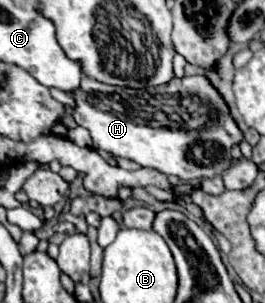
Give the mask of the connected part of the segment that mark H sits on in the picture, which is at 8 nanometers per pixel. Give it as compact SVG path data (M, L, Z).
M84 76L72 98L76 102L72 118L90 132L94 150L128 158L162 174L174 174L184 182L220 176L232 162L232 144L242 136L222 96L204 76L174 78L170 84L144 90L108 86Z

